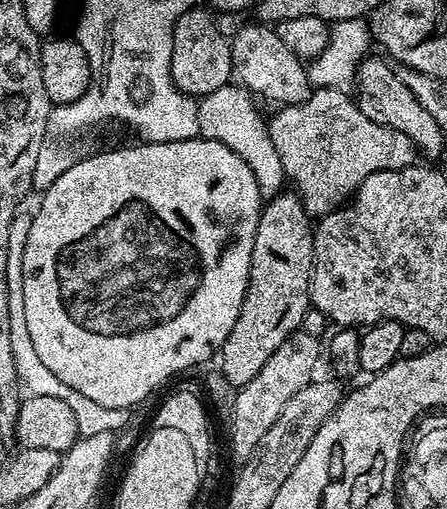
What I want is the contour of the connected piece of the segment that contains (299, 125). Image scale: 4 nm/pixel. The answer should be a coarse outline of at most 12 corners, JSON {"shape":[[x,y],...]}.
{"shape":[[318,88],[268,122],[310,216],[377,170],[415,165],[402,131]]}

